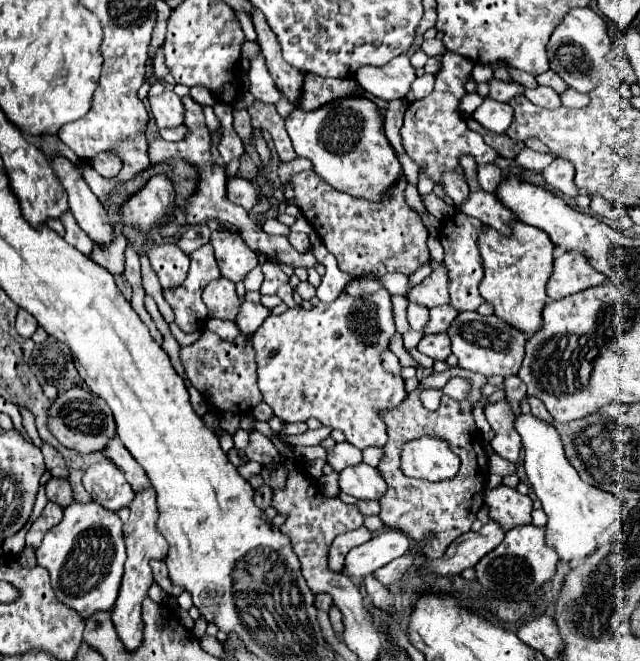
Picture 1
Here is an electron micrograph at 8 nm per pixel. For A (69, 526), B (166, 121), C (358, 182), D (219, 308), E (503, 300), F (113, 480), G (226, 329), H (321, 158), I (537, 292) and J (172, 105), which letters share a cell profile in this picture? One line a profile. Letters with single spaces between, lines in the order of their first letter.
A
B J
C H
D
E I
F
G

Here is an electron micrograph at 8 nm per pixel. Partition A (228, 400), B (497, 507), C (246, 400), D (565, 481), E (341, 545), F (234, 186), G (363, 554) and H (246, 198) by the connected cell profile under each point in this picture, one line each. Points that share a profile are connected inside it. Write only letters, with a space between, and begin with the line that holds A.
A C
B
D
E
F H
G

